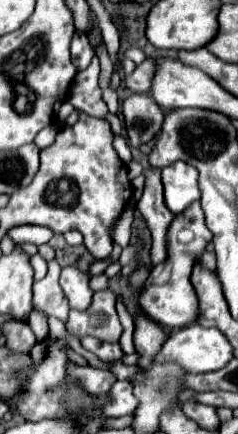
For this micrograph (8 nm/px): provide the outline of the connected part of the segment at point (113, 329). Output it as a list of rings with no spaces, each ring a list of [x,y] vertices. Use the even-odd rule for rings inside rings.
[[[113,291],[93,293],[93,301],[85,311],[69,311],[69,319],[65,323],[67,333],[77,339],[89,335],[99,341],[117,343],[123,329],[115,311],[115,299]]]

